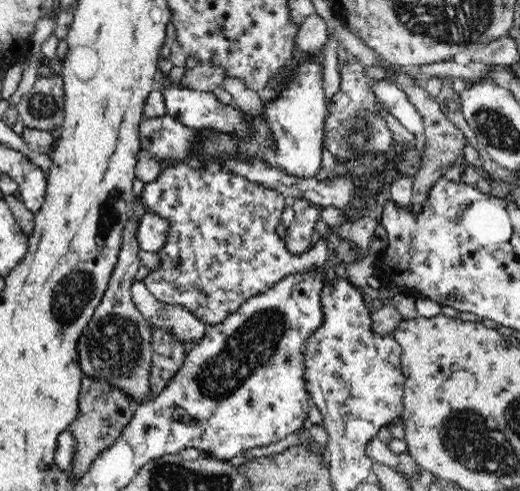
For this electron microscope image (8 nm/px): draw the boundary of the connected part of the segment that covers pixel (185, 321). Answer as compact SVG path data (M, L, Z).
M133 280L130 293L134 298L135 307L145 317L151 328L155 325L161 329L167 329L183 342L193 340L198 342L205 336L206 322L199 320L181 306L159 302L147 289L144 281Z

